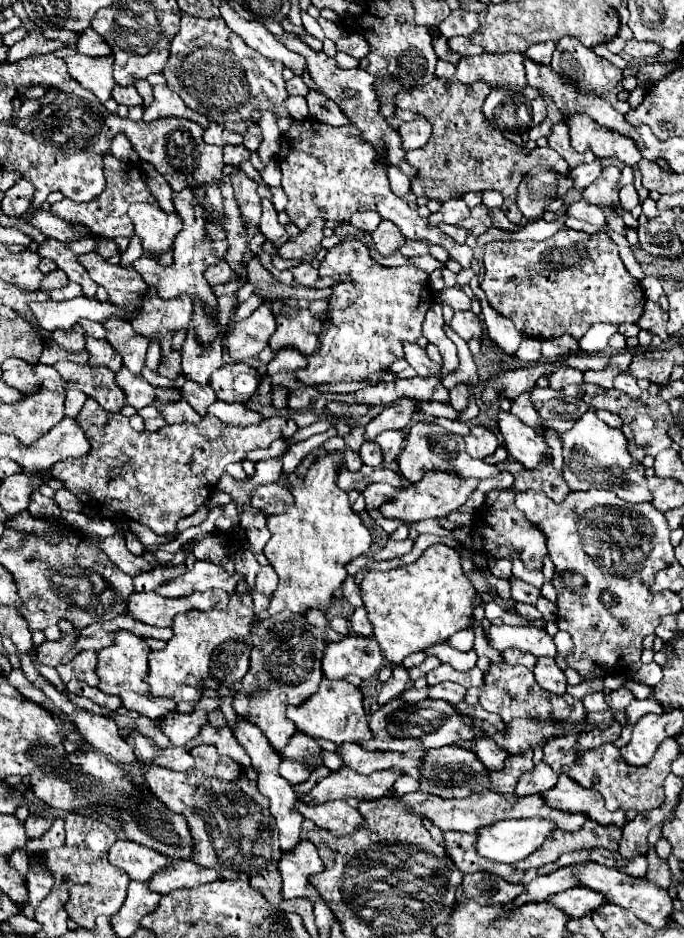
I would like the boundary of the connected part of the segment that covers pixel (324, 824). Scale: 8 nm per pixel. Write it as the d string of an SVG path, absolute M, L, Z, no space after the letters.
M297 801L295 809L305 819L313 821L321 829L331 831L337 837L349 835L363 823L363 817L359 817L359 811L345 801L327 801L323 805L307 805L303 801Z

